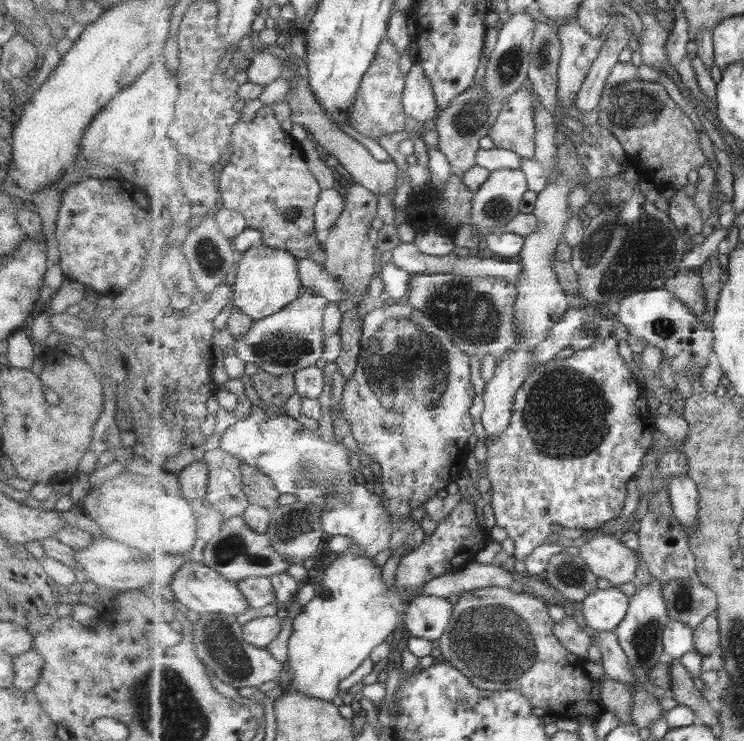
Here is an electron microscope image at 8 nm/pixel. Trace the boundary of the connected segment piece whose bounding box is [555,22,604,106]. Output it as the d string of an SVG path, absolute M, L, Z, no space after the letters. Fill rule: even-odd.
M577 22L555 25L562 42L558 95L561 105L571 106L602 51L604 38L591 36Z

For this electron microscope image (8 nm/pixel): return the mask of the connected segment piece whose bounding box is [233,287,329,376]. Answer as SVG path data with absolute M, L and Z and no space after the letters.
M305 287L305 292L296 301L288 304L281 312L256 320L249 332L236 338L233 346L237 357L277 376L294 374L317 364L317 360L323 356L323 340L326 340L323 316L328 301Z

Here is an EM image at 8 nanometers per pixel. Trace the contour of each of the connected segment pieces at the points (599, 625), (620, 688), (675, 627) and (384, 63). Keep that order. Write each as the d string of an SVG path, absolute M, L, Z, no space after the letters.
M615 586L597 589L582 602L582 621L591 630L616 631L626 619L631 596Z
M606 677L599 682L601 690L603 690L601 692L601 696L603 696L601 704L605 711L613 713L621 722L625 719L631 721L631 709L635 705L635 700L633 700L633 697L635 697L633 693L636 692L635 688L631 688L627 683L615 681L610 677Z
M671 620L663 633L666 659L681 659L695 650L694 630L684 622Z
M386 36L381 41L375 60L363 77L355 102L350 108L350 126L374 140L386 134L406 130L408 114L403 104L406 76L401 72L399 64L401 53L389 36Z

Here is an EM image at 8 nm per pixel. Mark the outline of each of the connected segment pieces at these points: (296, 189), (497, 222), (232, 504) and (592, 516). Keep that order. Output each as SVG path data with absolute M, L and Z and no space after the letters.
M262 106L253 120L241 120L234 126L229 151L220 168L218 188L224 207L243 215L248 228L261 232L263 244L267 247L295 252L295 256L299 252L309 253L316 244L322 244L325 250L325 244L318 240L315 224L316 205L323 188L309 172L299 142L283 132L281 121L277 120L273 108Z
M503 169L490 172L487 182L475 193L473 222L479 229L505 227L519 213L525 198L527 176L521 169Z
M220 447L205 451L203 459L210 468L210 492L204 502L224 513L226 520L243 515L250 505L243 492L242 460Z
M612 335L606 336L601 340L597 340L597 342L594 342L591 348L574 351L574 353L569 358L563 360L559 358L553 358L551 362L543 363L542 365L539 365L537 368L535 368L527 377L526 383L523 384L523 386L519 389L518 394L516 395L515 408L510 426L503 430L503 432L492 434L485 440L485 445L487 446L487 456L484 466L484 475L491 484L491 488L489 490L489 492L491 492L491 499L493 499L491 505L494 511L496 525L505 529L507 534L509 534L509 537L515 542L515 551L513 553L514 558L517 560L523 560L524 556L531 556L531 554L533 554L533 550L535 550L535 548L539 548L541 544L546 544L547 538L551 538L551 536L555 536L557 539L559 539L559 537L555 535L555 530L553 530L553 526L555 526L555 524L563 528L591 530L601 526L602 524L605 524L605 522L609 522L609 520L613 520L613 518L621 516L621 514L623 514L623 508L625 508L625 500L627 500L627 484L629 484L635 474L639 472L639 468L641 468L641 462L643 462L645 454L647 454L647 452L649 452L649 448L654 445L655 434L658 432L655 424L656 415L652 412L651 409L649 409L649 404L647 404L647 399L645 399L643 385L635 381L634 375L631 373L631 370L629 370L629 366L625 363L625 360L623 360L621 354L619 354L619 341L617 341L617 339L615 339Z

